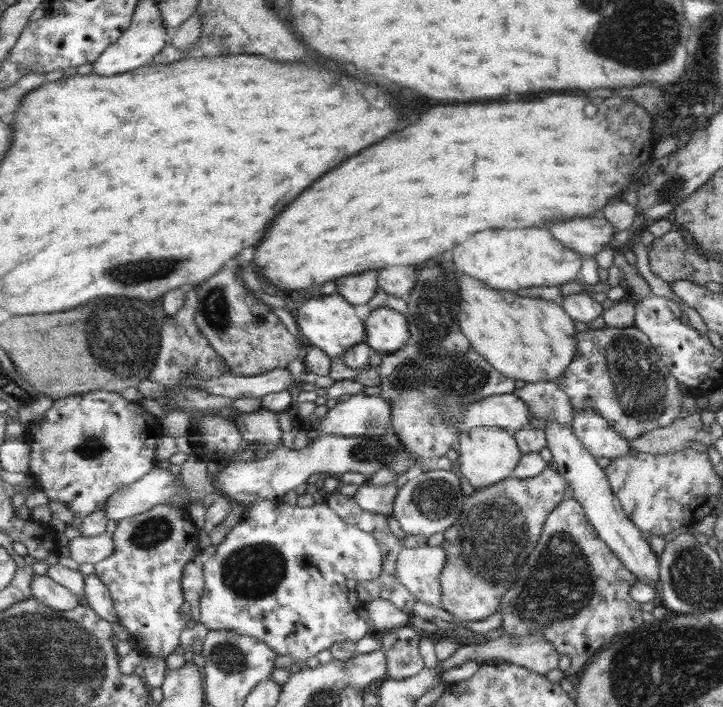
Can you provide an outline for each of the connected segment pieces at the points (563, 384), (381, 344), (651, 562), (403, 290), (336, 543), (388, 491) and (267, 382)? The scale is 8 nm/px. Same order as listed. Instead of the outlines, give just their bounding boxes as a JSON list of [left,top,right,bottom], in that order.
[[557,326,683,439],[365,307,410,354],[545,420,659,587],[378,266,419,298],[199,498,383,664],[353,482,399,514],[200,369,295,399]]

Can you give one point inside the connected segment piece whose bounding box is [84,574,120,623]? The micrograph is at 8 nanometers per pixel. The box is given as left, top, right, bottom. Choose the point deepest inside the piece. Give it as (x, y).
(98, 596)

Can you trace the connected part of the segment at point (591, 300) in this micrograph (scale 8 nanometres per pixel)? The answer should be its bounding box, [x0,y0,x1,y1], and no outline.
[561,291,608,324]

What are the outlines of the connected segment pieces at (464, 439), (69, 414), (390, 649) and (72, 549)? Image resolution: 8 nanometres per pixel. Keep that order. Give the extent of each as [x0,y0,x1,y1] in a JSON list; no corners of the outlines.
[[459,426,523,490],[25,390,163,519],[376,624,426,680],[68,534,115,565]]

